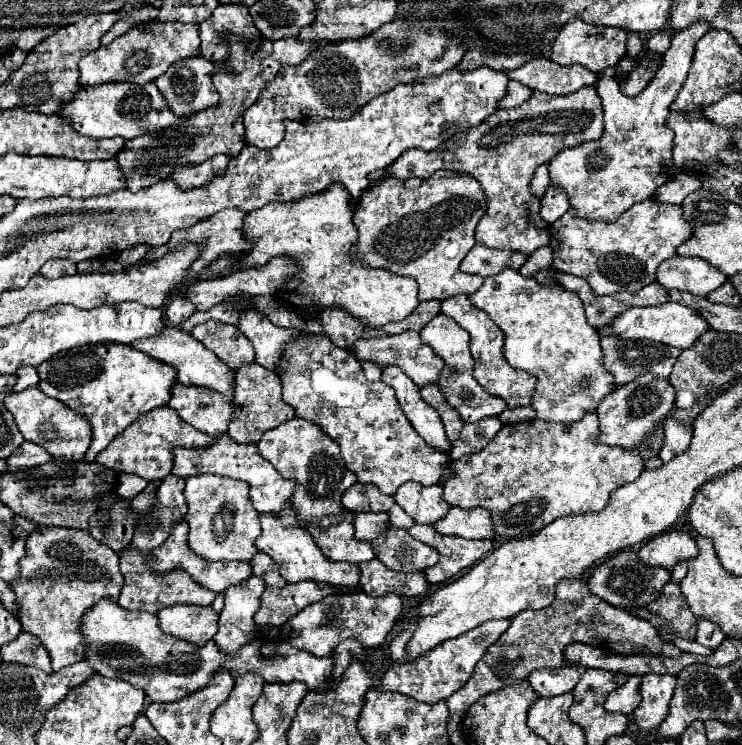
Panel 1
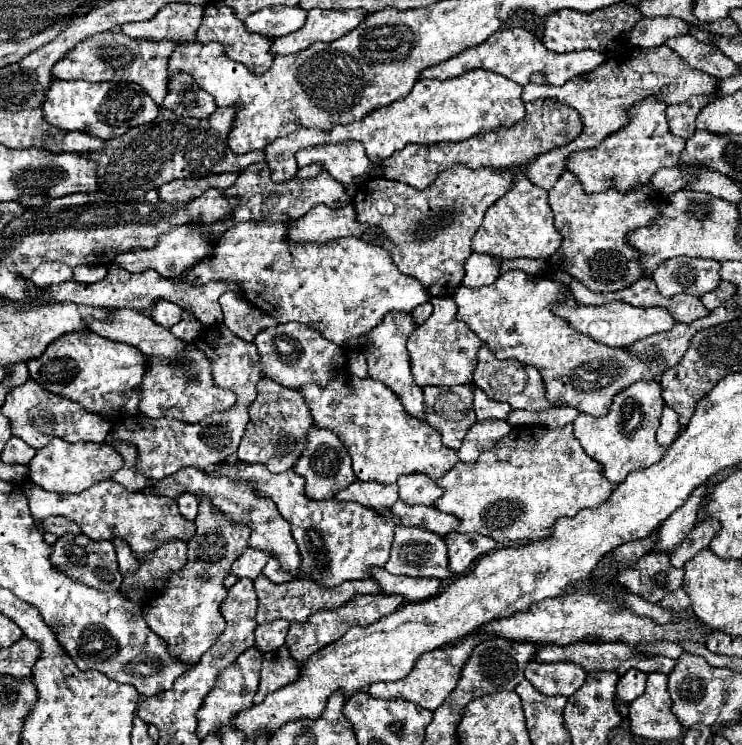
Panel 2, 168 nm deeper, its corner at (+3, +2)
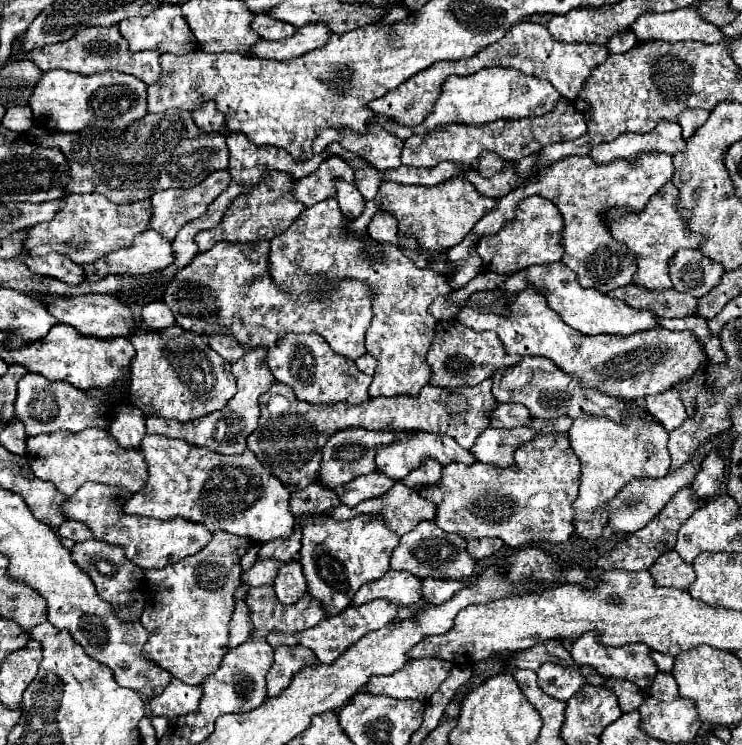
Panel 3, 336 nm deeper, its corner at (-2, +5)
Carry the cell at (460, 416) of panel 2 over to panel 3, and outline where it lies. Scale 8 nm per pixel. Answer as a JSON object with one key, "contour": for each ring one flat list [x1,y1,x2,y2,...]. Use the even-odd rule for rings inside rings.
{"contour":[[491,380,477,386,463,386,459,390,437,388,427,384,419,396,395,396,395,398,371,398,361,406,331,404,315,406,295,398,289,386,275,382,273,388,260,397,261,417,255,432,247,438,247,448,257,460,283,484,305,488,319,482,321,450,327,438,343,428,367,428,367,430,425,430,435,434,447,434,457,440,459,446,471,448,477,436,489,426,491,412,499,406,491,394]]}

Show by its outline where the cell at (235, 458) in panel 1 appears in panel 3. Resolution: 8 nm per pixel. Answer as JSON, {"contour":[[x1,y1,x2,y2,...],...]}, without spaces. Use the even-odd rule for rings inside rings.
{"contour":[[309,484,303,490,289,488,289,492,293,516,305,522,299,562,303,566,311,596,323,606,325,618,331,618,351,606,355,592,363,584,379,580,389,570,389,558,399,544,399,534,391,532,383,520,375,516,363,514,343,522,331,520,327,510,339,506,341,502,333,490,325,490,319,484]]}

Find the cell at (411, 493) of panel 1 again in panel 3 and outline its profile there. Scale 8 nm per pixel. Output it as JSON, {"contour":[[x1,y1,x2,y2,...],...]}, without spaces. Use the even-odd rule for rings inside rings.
{"contour":[[433,458,425,460,421,464,421,468,415,468,405,480,403,484,405,486,411,486,411,488,419,488,419,486,433,486,433,484,439,484,439,478,441,478,441,464]]}

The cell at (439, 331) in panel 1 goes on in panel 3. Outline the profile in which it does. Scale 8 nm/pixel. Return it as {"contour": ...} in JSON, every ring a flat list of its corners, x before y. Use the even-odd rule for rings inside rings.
{"contour":[[499,404,491,416,491,426,493,428,519,428,519,426,529,426,531,422,531,412,519,404]]}

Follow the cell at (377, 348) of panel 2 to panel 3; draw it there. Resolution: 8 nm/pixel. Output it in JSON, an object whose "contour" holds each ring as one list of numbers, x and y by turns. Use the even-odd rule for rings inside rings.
{"contour":[[327,198,311,208,305,208,281,236,275,236,275,240,271,240,269,274,273,282,293,298,301,294,319,294,333,290,341,280,347,278,369,284,373,292,373,320,365,336,365,346,367,354,377,360,369,394,417,396,431,378,427,352,435,336,437,320,427,312,427,308,437,296,451,294,453,288,439,272,417,268,393,244,381,244,381,260,369,262,365,240,349,234,343,228,347,220,351,218,343,216,335,198]]}

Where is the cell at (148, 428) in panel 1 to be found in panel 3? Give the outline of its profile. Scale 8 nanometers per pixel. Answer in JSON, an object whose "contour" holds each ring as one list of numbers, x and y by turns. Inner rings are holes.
{"contour":[[255,348,253,352,247,352,241,360,237,360,233,364,233,376,237,378,237,394,231,398,231,402,219,410,213,412,209,416,203,416,195,422,179,422,179,420,163,420,163,418,147,418,147,434,161,434,167,438,181,438,187,440,189,444,207,448,211,452,221,452,221,454,241,454,243,450,247,450,247,436,257,428,257,420,261,416,259,410,259,396,265,394,275,378,271,380,271,370,267,366,265,360,265,350]]}

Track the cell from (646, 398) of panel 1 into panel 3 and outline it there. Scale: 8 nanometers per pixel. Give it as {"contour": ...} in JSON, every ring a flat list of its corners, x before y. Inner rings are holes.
{"contour":[[589,416,589,418,577,418,573,420,573,426,569,428,569,444,573,448,573,452,577,454,577,458,581,460,581,486,579,486,579,496,575,500,575,534,587,542,593,544,593,548,599,554,611,552,619,542,623,542,625,534,619,536,611,536,611,540,603,540,603,528,607,526,609,520,609,510,607,504,617,496,617,492,621,492,631,480,635,478,663,478,669,472,669,464,671,464,671,456,667,450,667,440,669,434,667,430,659,424,659,422,645,422,639,420,635,416,631,416,625,424,615,424,613,420,607,418,597,418,597,416]]}

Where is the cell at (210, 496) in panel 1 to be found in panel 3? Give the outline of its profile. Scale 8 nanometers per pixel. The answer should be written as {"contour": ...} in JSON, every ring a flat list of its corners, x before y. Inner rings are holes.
{"contour":[[215,532,213,540,193,556,183,558,171,566,159,570,145,570,145,590,147,590,147,606,141,616,143,628,149,632,147,644,143,646,143,656,157,666,163,666,173,678,199,686,205,676,219,668,223,656,229,648,229,622,235,610,235,590,239,588,241,576,241,556,251,546,251,540,245,536,233,536,229,532]]}

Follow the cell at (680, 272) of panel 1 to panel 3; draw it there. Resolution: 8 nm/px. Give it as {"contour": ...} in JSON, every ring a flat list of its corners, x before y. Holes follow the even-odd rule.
{"contour":[[679,250,669,260,669,274,677,292,687,292,695,298,705,296,721,282,723,266,707,260,699,250]]}

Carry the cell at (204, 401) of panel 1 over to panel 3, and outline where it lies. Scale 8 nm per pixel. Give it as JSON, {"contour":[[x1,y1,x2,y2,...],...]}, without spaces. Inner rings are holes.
{"contour":[[173,324,169,328,161,330,147,330,135,332,135,336,129,336,135,356,131,360,131,386,129,396,131,404,137,406,143,416,157,416,157,418,175,418,179,422,203,418,215,410,221,410,237,392,235,376,231,374,231,364,225,362,211,346,205,336,199,336,195,332,187,332,179,328,179,324]]}

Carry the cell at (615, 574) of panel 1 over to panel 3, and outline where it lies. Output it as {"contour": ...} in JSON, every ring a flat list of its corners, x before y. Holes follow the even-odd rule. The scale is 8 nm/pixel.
{"contour":[[675,550,661,554,659,560,655,562,655,566,649,572,653,574,653,580,655,580,657,586,687,590,695,580,693,566,685,564]]}

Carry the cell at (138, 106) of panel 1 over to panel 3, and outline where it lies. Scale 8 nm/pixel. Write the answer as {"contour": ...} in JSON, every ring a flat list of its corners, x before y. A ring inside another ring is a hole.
{"contour":[[49,70,39,76,29,98,29,108,33,110,39,126,59,132,79,132,87,126,127,128,127,124,147,114,147,86,135,76,121,74,117,70,105,70,89,76]]}

